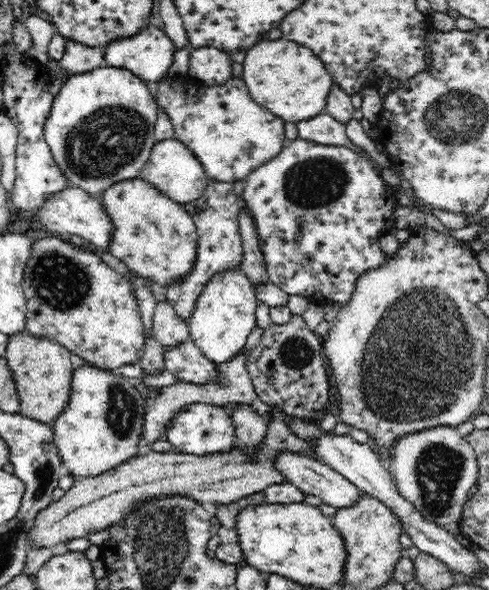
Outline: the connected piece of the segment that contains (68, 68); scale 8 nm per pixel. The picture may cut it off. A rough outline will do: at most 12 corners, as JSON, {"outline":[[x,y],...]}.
{"outline":[[66,43],[59,66],[72,77],[104,65],[105,49]]}

